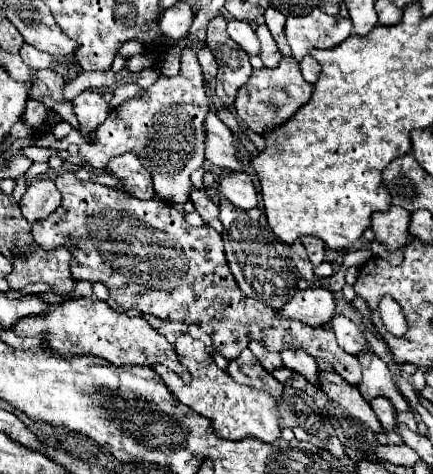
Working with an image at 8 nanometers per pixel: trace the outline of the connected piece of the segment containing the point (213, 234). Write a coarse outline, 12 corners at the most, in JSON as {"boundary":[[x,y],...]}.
{"boundary":[[57,175],[45,251],[123,309],[199,325],[227,361],[303,349],[359,387],[329,325],[237,289],[223,239],[169,203]]}

